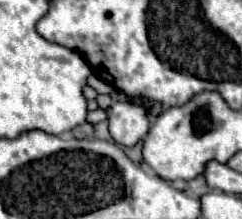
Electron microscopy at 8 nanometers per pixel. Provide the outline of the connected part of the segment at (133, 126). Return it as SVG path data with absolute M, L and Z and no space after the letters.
M114 102L108 112L108 130L116 144L132 148L148 134L148 114L134 102Z

